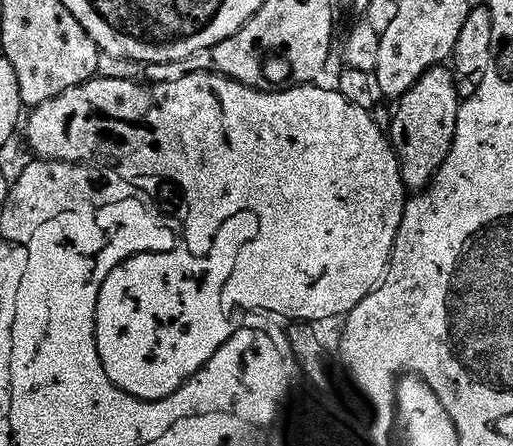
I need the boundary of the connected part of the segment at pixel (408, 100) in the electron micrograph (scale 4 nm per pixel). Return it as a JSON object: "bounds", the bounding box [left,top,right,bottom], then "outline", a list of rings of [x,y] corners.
{"bounds":[388,68,460,190],"outline":[[[449,68],[430,69],[420,75],[417,83],[400,98],[398,110],[393,110],[388,136],[398,157],[402,182],[406,184],[407,190],[427,189],[440,171],[444,159],[448,159],[458,122],[460,96],[457,83],[455,74]]]}

